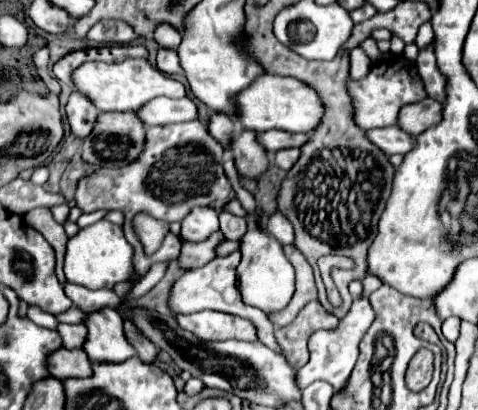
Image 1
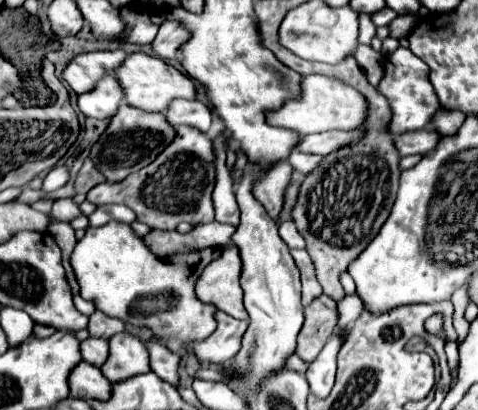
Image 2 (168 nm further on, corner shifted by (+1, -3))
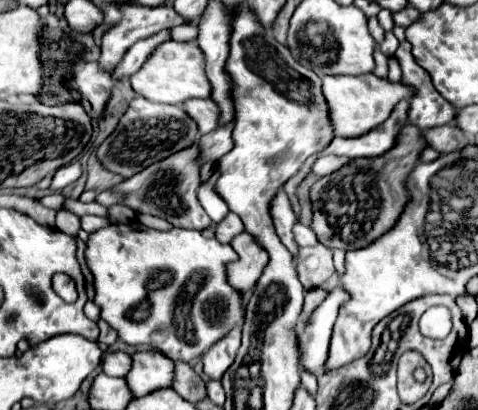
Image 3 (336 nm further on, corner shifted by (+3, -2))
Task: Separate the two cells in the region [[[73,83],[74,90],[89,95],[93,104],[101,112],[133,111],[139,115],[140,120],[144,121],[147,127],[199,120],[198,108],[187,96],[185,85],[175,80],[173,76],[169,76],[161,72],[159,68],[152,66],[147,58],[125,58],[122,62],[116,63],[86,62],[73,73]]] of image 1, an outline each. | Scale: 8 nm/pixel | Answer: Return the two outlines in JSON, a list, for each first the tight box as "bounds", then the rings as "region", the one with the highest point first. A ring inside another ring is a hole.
[{"bounds":[73,58,187,112],"region":[[[125,58],[122,62],[91,61],[73,73],[75,91],[89,95],[101,112],[137,112],[139,108],[160,96],[180,99],[187,96],[185,85],[152,66],[147,58]]]},{"bounds":[136,96,199,127],"region":[[[188,96],[180,99],[156,97],[139,108],[136,114],[147,127],[199,120],[198,108]]]}]

